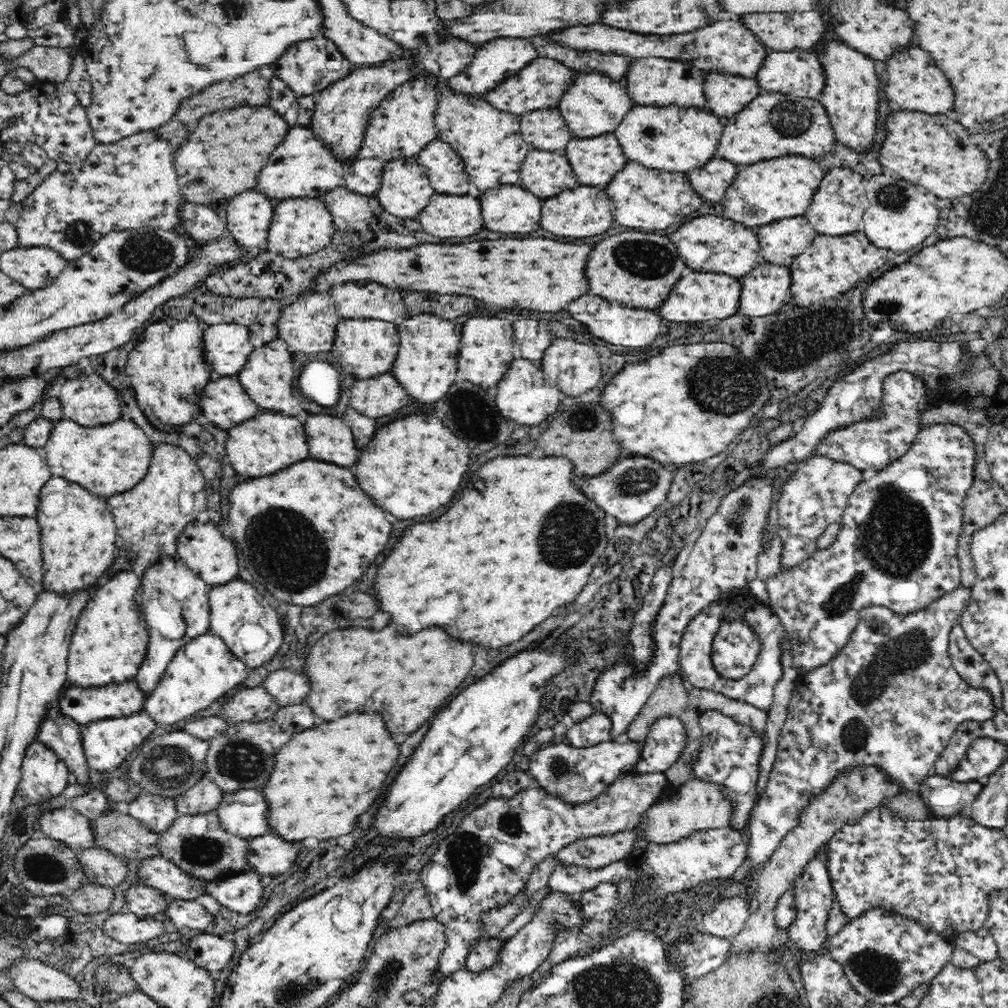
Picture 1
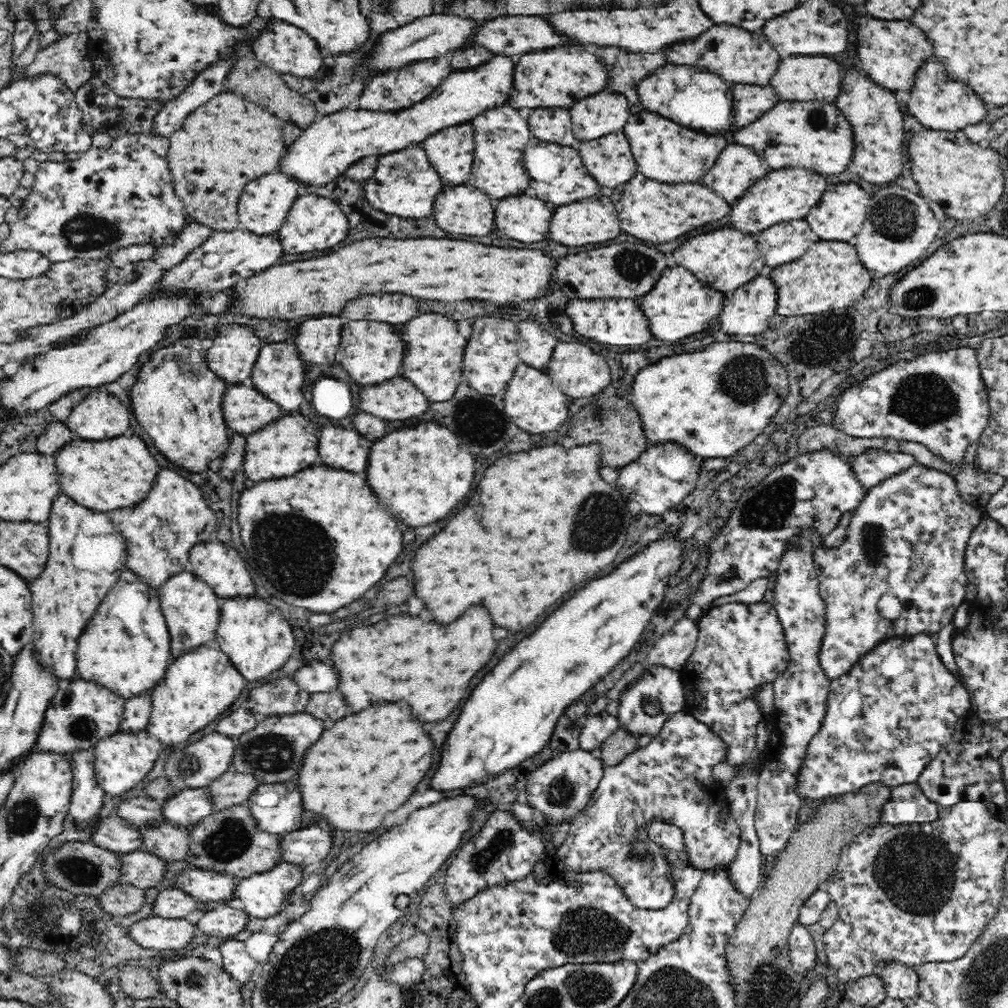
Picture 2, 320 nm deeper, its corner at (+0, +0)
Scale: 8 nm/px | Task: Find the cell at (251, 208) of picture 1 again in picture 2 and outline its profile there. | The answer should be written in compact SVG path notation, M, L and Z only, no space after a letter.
M270 174L266 178L250 181L242 190L237 202L237 213L240 227L259 237L270 237L278 232L293 202L297 199L298 181L290 177L282 178L282 174Z

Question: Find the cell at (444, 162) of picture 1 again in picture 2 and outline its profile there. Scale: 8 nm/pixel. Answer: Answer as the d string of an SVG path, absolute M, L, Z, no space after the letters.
M470 123L441 130L422 143L422 151L444 185L464 184L473 166L474 141Z

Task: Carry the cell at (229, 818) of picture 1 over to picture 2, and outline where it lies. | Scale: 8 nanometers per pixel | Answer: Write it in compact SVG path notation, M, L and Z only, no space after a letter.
M294 782L259 784L244 803L263 832L284 835L300 828L300 798Z

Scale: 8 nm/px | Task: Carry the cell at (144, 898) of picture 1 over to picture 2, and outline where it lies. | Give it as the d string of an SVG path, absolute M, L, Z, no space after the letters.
M169 885L167 889L160 888L152 904L152 915L170 919L192 918L195 914L196 904L192 898L178 888Z

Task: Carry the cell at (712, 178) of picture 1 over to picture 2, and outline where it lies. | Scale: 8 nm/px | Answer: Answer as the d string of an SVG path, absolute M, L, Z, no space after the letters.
M728 142L714 168L710 168L710 172L702 177L701 182L730 204L740 198L764 172L766 168L754 152Z

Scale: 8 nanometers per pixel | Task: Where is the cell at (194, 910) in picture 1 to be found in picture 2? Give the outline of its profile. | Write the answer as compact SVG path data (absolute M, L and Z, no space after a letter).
M237 904L216 907L210 912L194 914L195 928L209 936L228 939L245 929L247 915Z

